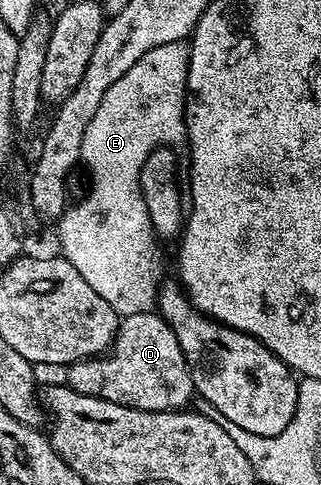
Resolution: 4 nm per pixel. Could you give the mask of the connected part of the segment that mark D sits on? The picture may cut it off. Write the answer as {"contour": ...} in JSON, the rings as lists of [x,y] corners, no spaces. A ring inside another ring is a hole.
{"contour":[[[158,311],[138,313],[124,318],[119,323],[118,332],[112,342],[111,349],[97,358],[74,362],[66,369],[65,384],[79,395],[93,396],[97,399],[109,400],[110,403],[121,403],[139,411],[171,411],[184,409],[195,396],[195,385],[189,372],[184,353],[177,343],[177,336]]]}

